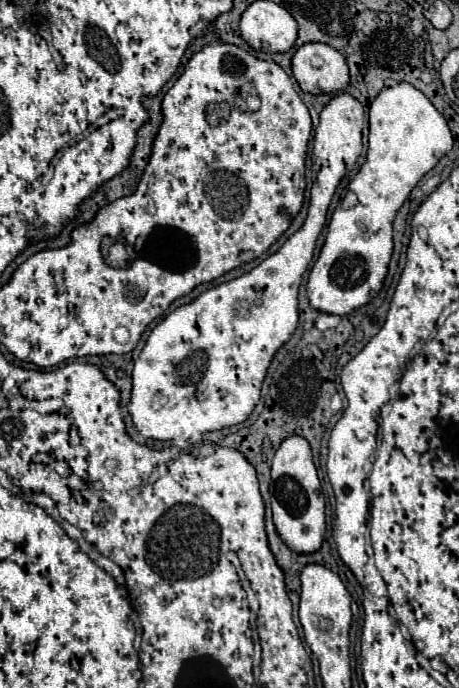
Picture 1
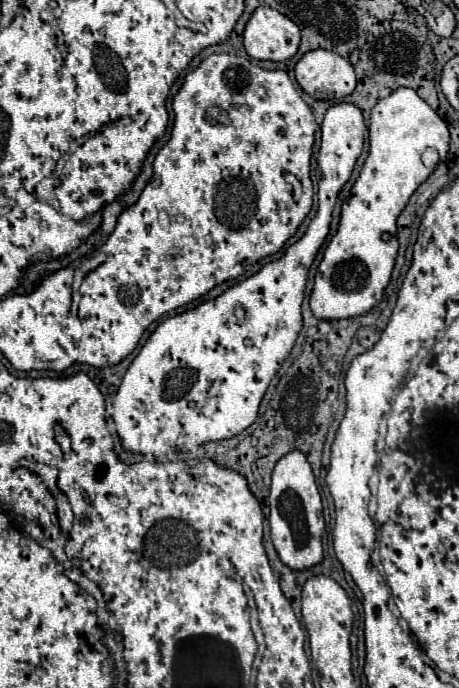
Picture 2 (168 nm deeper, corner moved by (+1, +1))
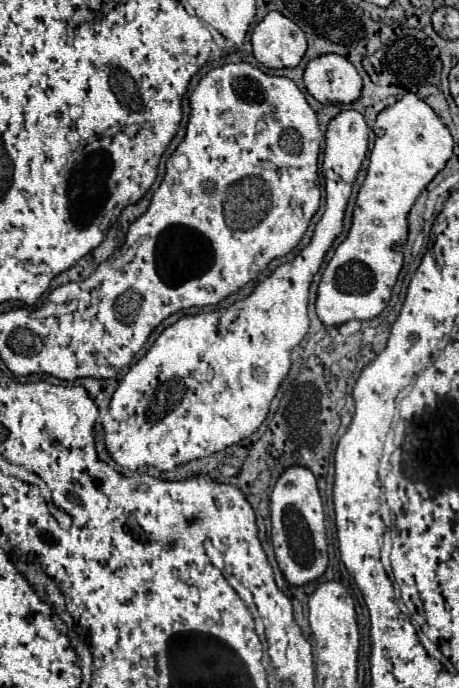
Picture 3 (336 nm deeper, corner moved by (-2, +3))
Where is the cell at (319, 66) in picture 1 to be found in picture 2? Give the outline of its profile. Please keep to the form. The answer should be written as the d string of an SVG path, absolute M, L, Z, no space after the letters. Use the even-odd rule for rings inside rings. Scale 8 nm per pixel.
M328 49L304 53L294 71L302 91L314 99L342 99L356 87L352 65Z

